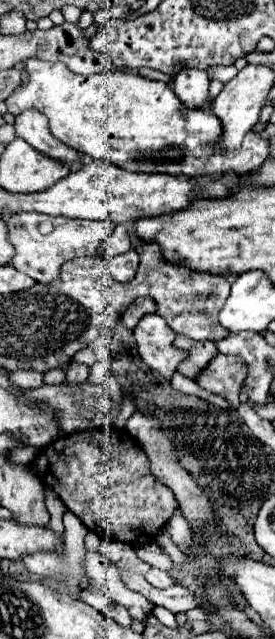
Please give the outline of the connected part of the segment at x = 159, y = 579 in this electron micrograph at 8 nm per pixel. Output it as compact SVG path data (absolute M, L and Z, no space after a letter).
M151 568L151 570L145 574L145 580L147 580L151 586L155 586L155 588L169 588L169 586L175 584L173 578L171 578L167 572L157 570L157 568Z

